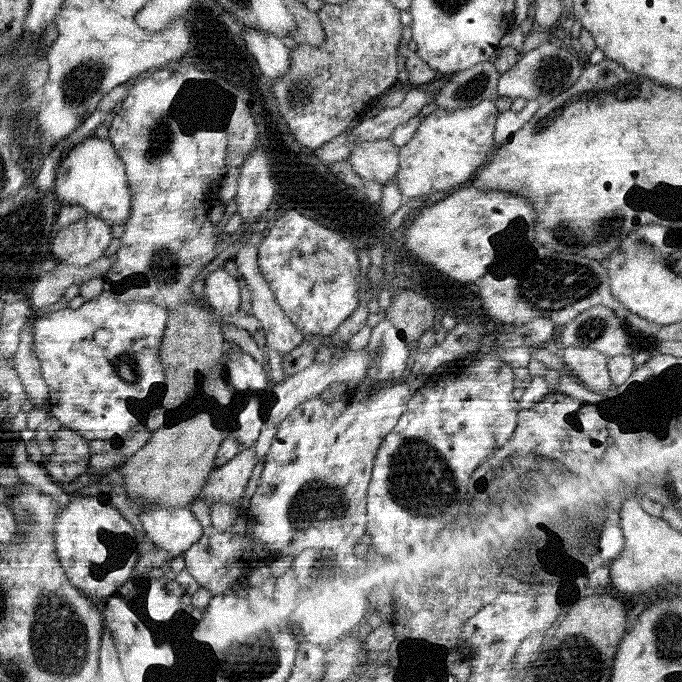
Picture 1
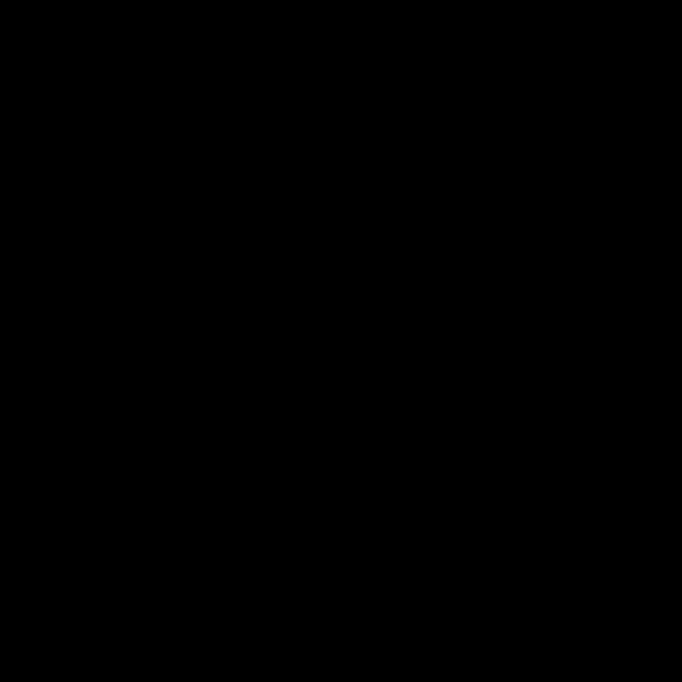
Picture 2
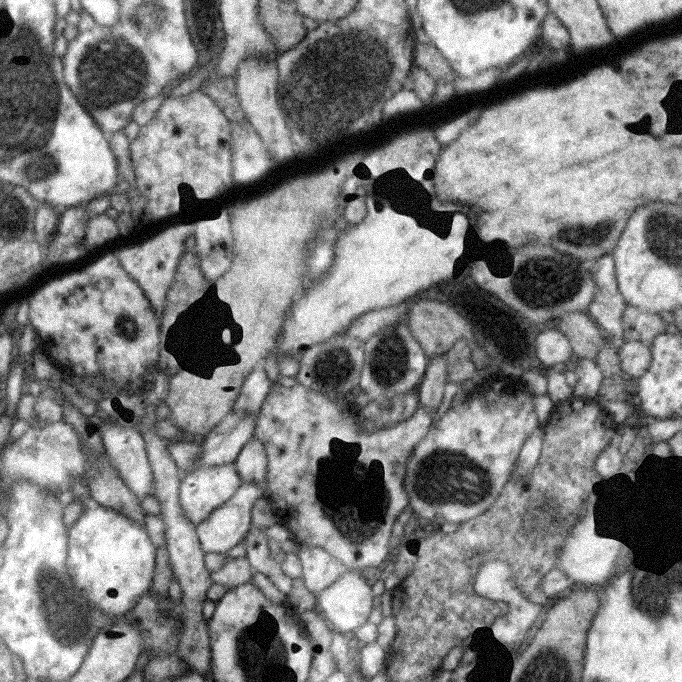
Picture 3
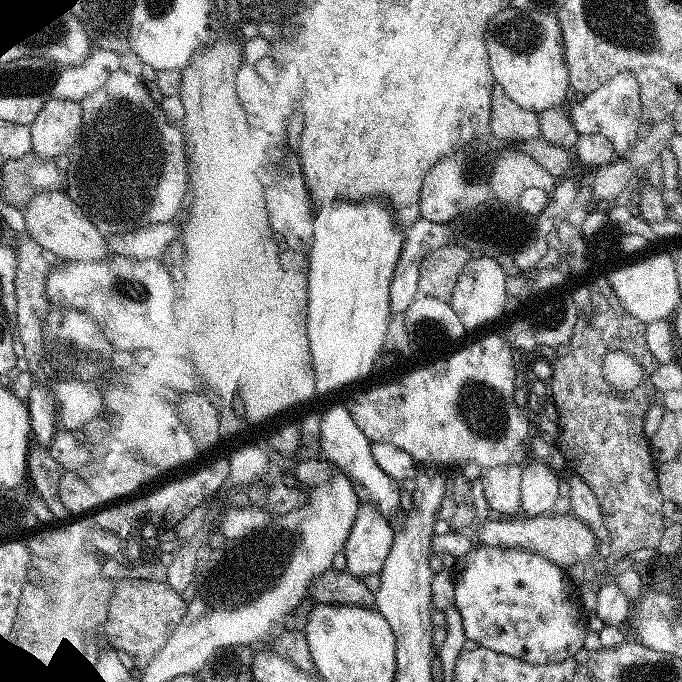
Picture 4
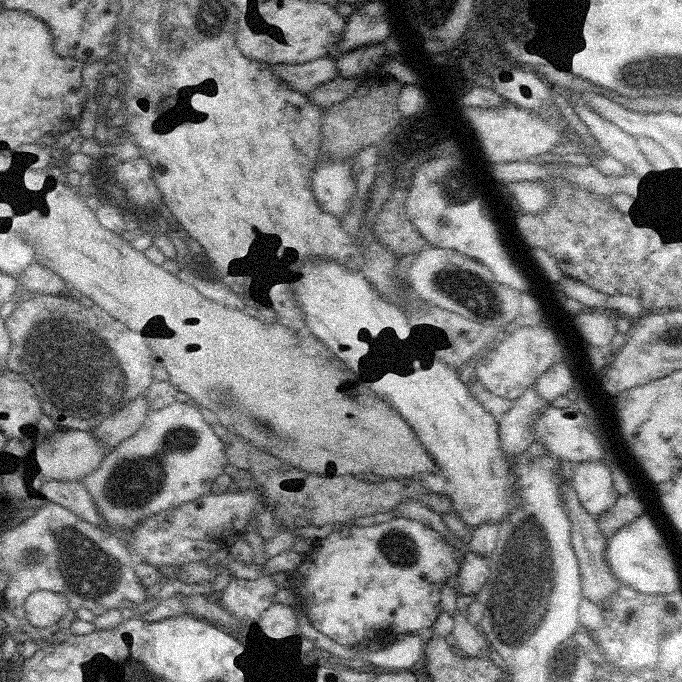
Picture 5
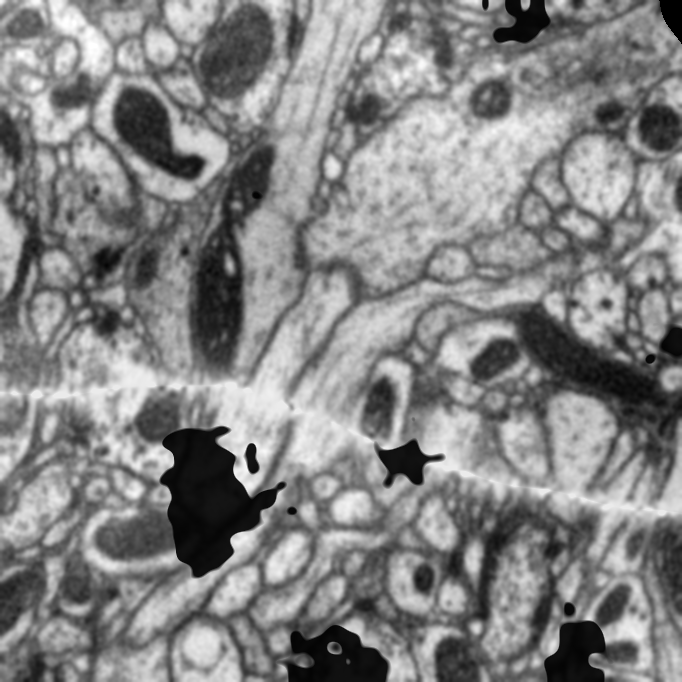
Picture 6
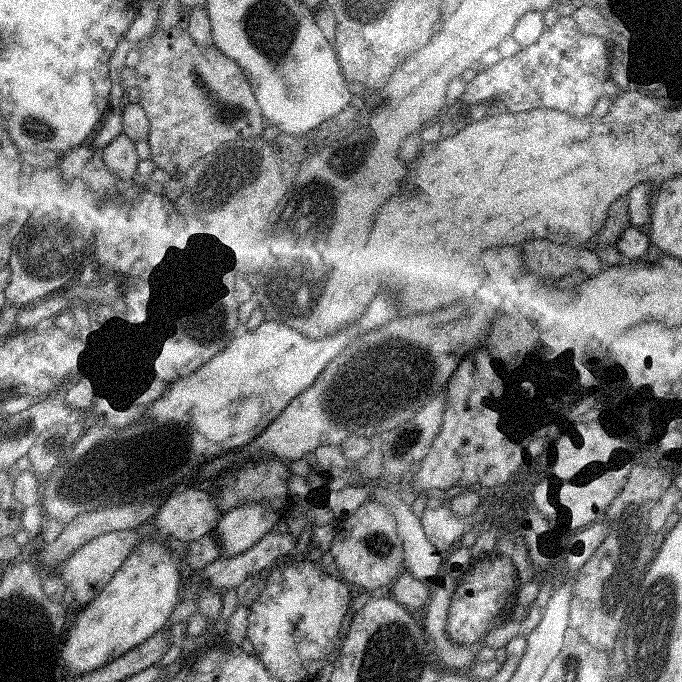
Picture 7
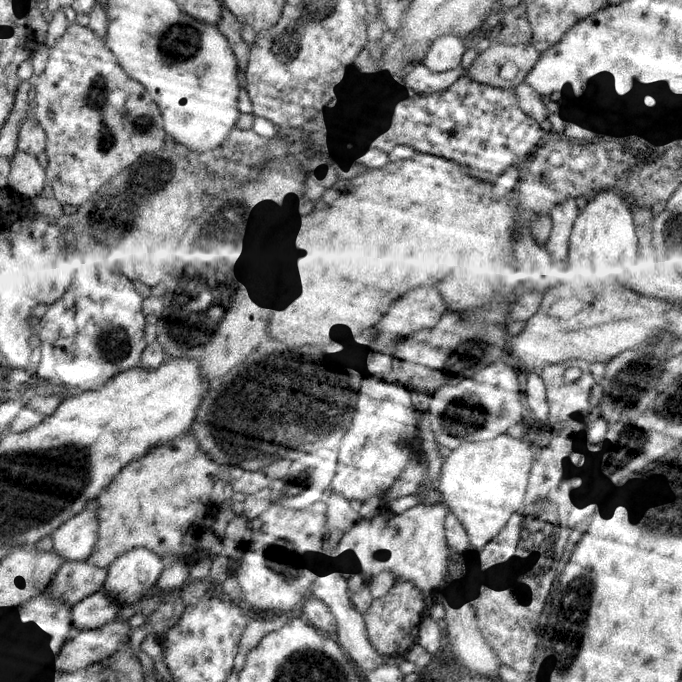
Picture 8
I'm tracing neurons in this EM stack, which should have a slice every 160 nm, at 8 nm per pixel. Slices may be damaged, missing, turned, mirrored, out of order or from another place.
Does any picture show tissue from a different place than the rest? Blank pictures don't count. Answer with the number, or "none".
none

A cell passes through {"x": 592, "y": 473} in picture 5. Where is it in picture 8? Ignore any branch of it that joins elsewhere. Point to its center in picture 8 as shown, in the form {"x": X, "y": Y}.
{"x": 75, "y": 539}

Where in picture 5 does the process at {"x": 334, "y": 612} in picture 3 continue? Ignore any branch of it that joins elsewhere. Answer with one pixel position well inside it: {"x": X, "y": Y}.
{"x": 599, "y": 327}

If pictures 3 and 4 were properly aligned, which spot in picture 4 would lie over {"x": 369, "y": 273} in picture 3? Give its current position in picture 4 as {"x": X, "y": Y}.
{"x": 353, "y": 279}

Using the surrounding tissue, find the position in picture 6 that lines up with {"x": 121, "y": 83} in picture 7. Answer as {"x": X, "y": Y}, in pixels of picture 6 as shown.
{"x": 21, "y": 222}

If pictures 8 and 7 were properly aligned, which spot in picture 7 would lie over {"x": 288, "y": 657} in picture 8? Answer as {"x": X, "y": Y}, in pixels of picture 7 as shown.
{"x": 382, "y": 637}

